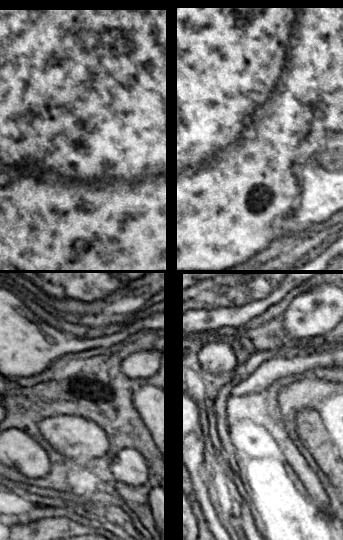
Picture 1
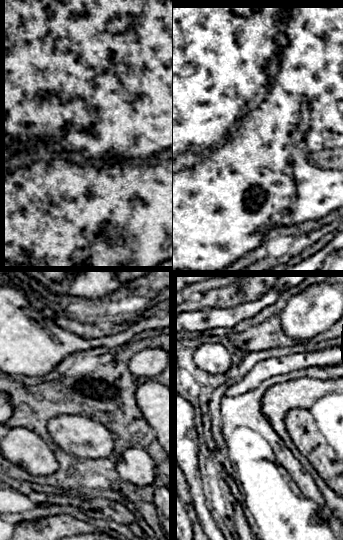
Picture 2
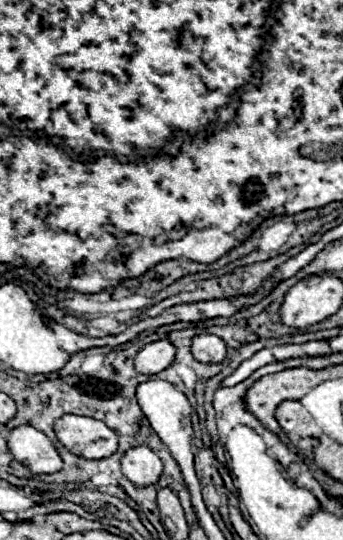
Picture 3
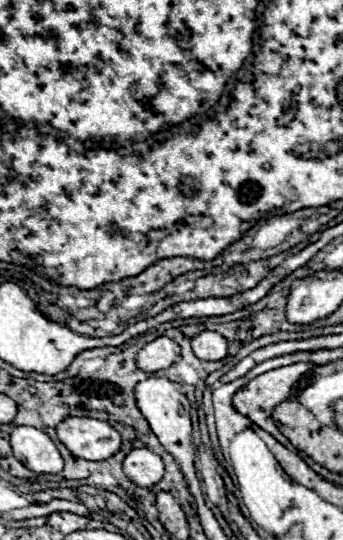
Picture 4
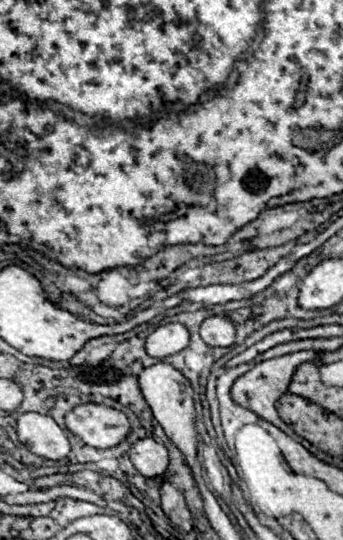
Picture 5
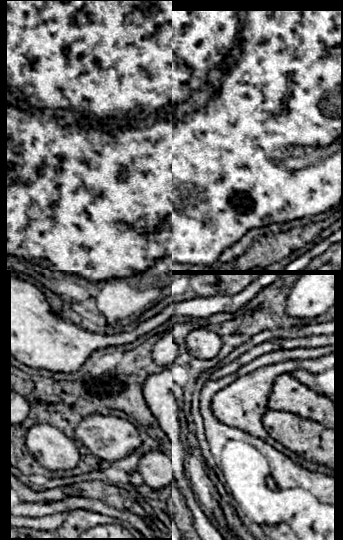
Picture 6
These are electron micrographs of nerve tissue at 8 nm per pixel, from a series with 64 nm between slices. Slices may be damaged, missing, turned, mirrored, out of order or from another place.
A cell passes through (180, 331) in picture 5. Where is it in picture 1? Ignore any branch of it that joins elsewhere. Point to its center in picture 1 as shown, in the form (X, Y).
(138, 366)

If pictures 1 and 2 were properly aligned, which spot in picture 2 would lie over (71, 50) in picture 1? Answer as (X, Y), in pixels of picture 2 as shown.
(81, 36)

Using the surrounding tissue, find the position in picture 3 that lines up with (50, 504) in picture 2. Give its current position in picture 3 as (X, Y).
(53, 503)

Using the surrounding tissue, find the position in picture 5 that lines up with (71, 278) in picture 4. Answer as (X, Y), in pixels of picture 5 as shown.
(79, 264)

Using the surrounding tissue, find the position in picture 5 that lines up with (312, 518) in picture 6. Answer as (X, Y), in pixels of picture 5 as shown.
(325, 505)

